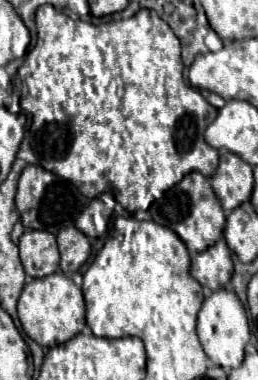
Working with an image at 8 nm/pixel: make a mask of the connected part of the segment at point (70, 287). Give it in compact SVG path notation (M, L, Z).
M54 272L44 278L34 278L28 282L18 298L18 318L24 332L44 348L52 348L68 342L72 336L80 334L86 326L86 308L82 290L64 272Z

